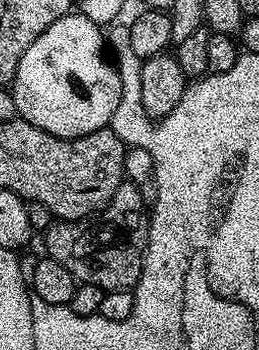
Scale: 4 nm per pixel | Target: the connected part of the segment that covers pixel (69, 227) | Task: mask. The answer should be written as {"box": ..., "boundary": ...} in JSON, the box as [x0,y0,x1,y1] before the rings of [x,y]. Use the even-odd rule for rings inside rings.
{"box":[43,183,149,291],"boundary":[[[122,183],[115,191],[111,203],[100,213],[84,221],[54,220],[43,235],[44,252],[55,258],[80,284],[94,284],[104,291],[132,290],[141,277],[141,264],[145,262],[145,245],[149,242],[149,213],[147,197],[132,183]]]}

